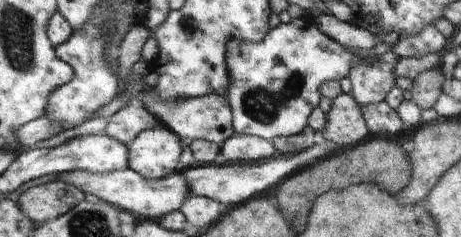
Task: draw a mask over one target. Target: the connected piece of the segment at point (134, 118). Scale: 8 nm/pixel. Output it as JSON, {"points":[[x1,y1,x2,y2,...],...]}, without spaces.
{"points":[[134,102,109,117,104,133,123,144,128,144,142,131,157,129,161,125,163,123,159,118,147,112,143,105]]}

